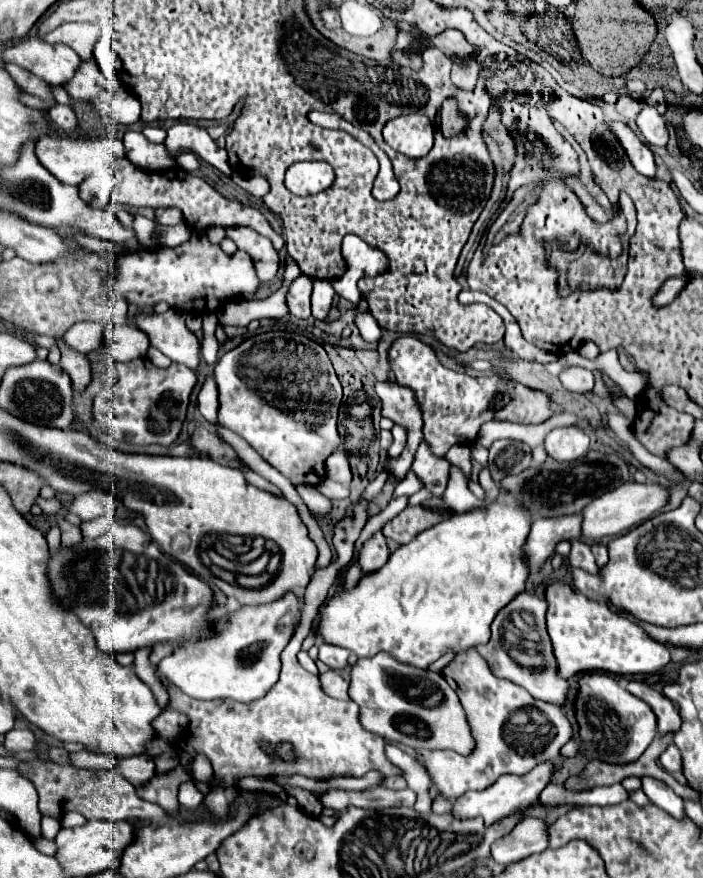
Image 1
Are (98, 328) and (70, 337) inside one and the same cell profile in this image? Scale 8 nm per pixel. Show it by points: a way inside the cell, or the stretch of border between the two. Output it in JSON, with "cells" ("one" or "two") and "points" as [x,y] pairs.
{"cells":"one","points":[[84,337]]}

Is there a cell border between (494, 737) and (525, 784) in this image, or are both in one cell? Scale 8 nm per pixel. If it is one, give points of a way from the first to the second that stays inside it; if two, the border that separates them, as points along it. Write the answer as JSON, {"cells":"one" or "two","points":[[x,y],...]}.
{"cells":"two","points":[[482,791],[486,787],[493,785],[498,780],[498,777],[502,775],[525,775],[532,771],[536,765],[542,764],[544,761],[555,761]]}

